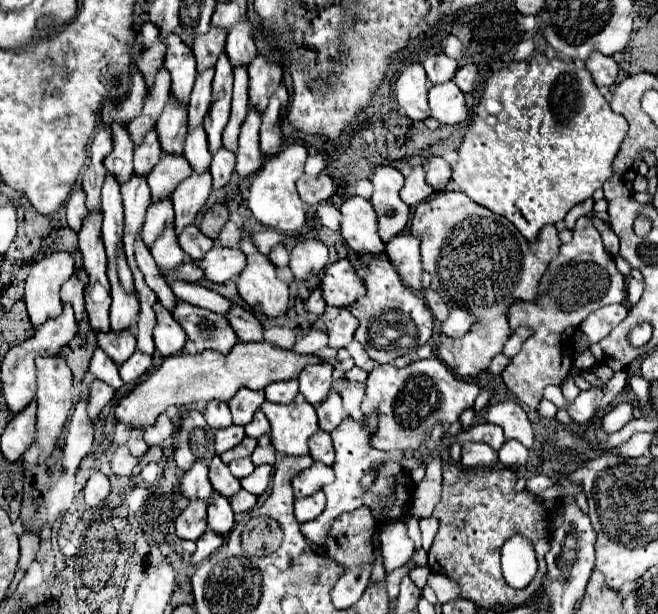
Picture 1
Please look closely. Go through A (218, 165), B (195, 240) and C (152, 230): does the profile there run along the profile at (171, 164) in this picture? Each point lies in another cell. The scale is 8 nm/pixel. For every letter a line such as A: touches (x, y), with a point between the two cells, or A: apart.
A: apart
B: apart
C: touches (161, 200)

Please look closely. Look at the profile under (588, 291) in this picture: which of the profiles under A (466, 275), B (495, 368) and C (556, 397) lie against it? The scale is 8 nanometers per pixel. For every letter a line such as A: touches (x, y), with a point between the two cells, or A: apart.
A: touches (544, 272)
B: touches (506, 366)
C: touches (547, 385)

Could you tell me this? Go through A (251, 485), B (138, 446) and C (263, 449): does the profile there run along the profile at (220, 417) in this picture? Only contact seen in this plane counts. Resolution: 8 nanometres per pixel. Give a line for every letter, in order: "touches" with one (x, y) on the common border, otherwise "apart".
A: apart
B: apart
C: apart

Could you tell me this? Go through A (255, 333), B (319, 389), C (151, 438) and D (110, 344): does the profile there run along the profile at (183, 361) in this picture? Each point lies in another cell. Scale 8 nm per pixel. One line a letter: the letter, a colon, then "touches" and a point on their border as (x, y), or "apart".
A: touches (250, 341)
B: touches (307, 365)
C: touches (154, 420)
D: apart

